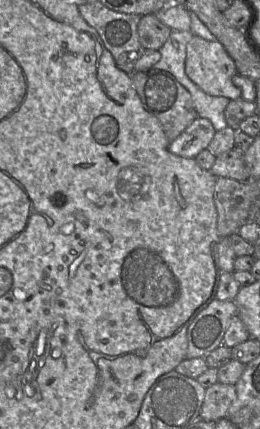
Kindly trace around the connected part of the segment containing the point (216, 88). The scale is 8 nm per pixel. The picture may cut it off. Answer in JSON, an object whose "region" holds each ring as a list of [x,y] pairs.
{"region":[[[193,36],[186,46],[185,72],[187,76],[206,94],[226,97],[236,100],[241,97],[241,90],[232,82],[232,77],[238,74],[235,62],[218,41],[208,41],[199,36]]]}

